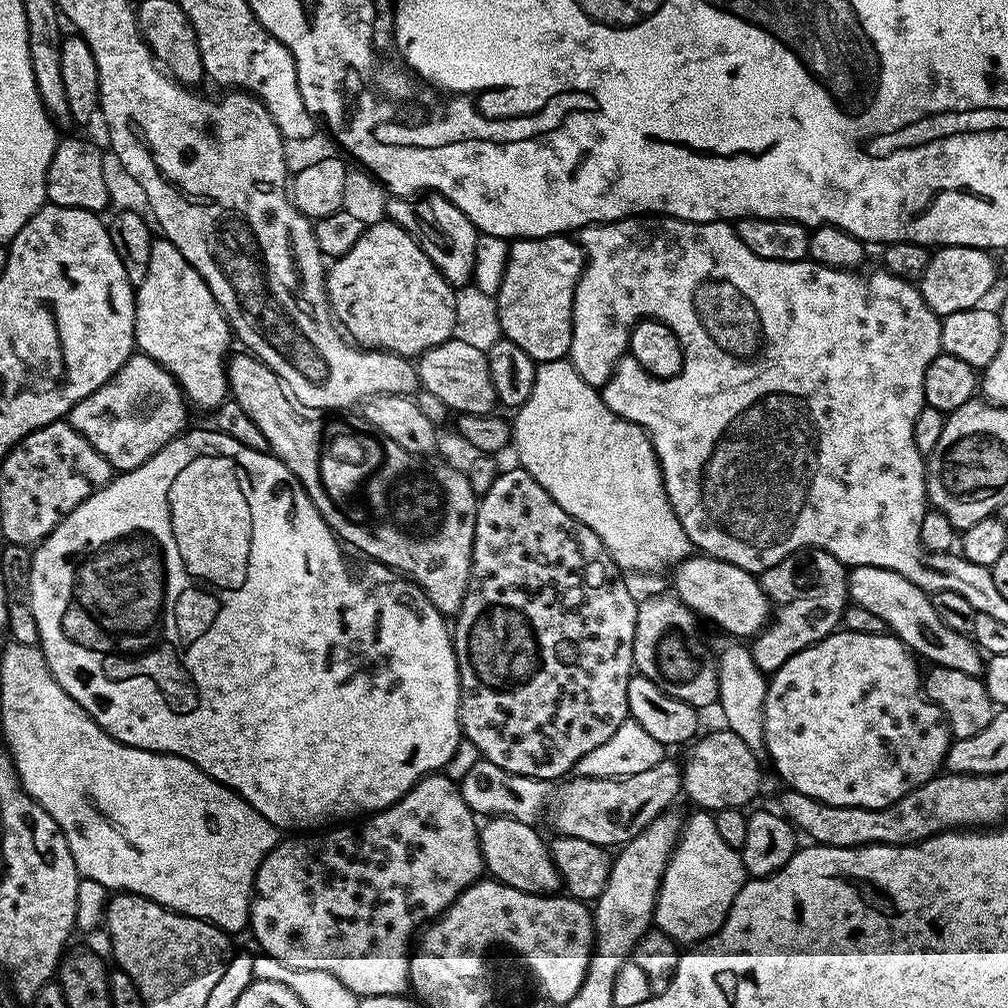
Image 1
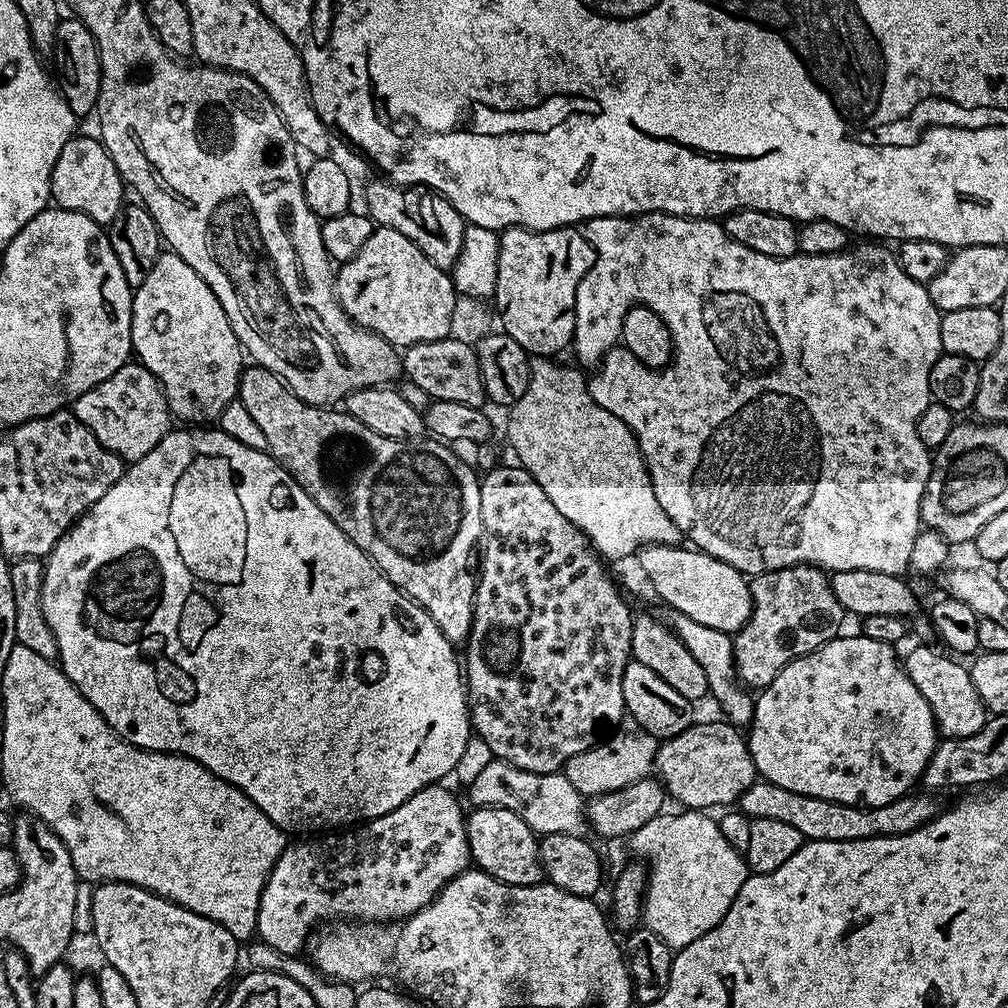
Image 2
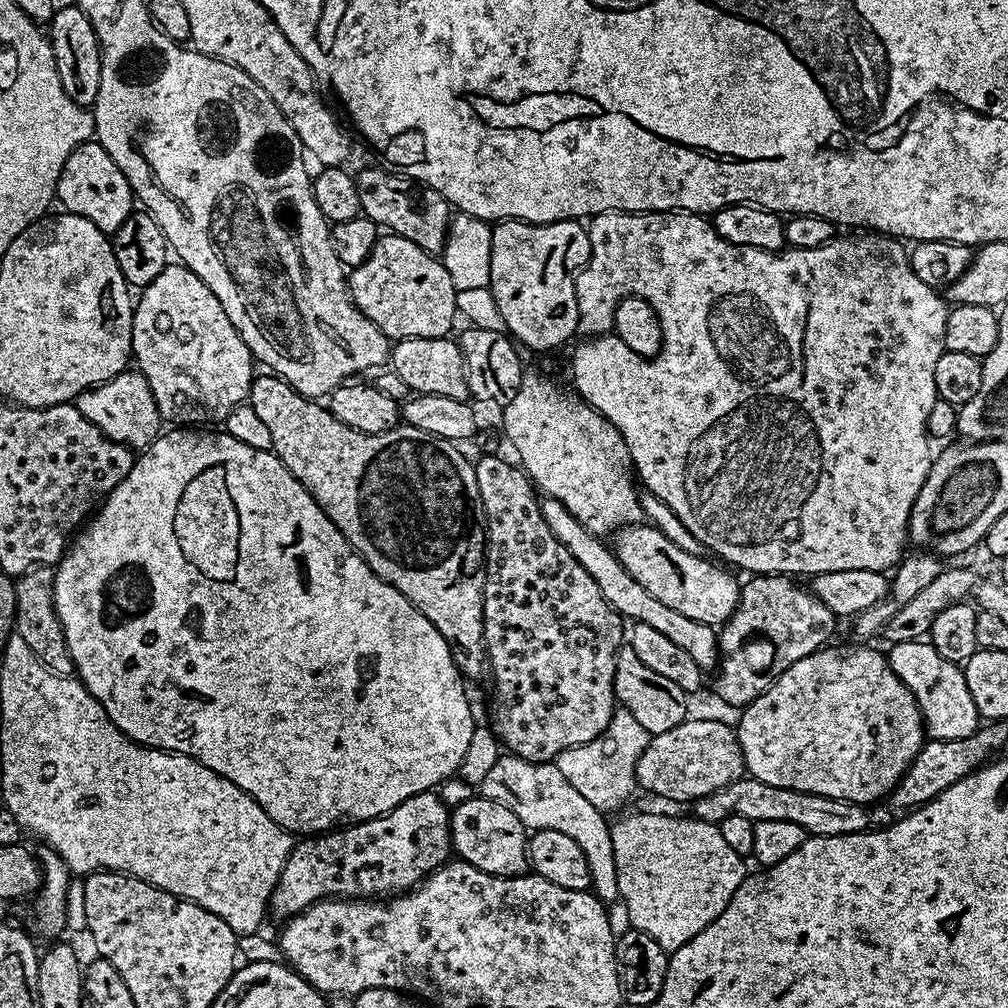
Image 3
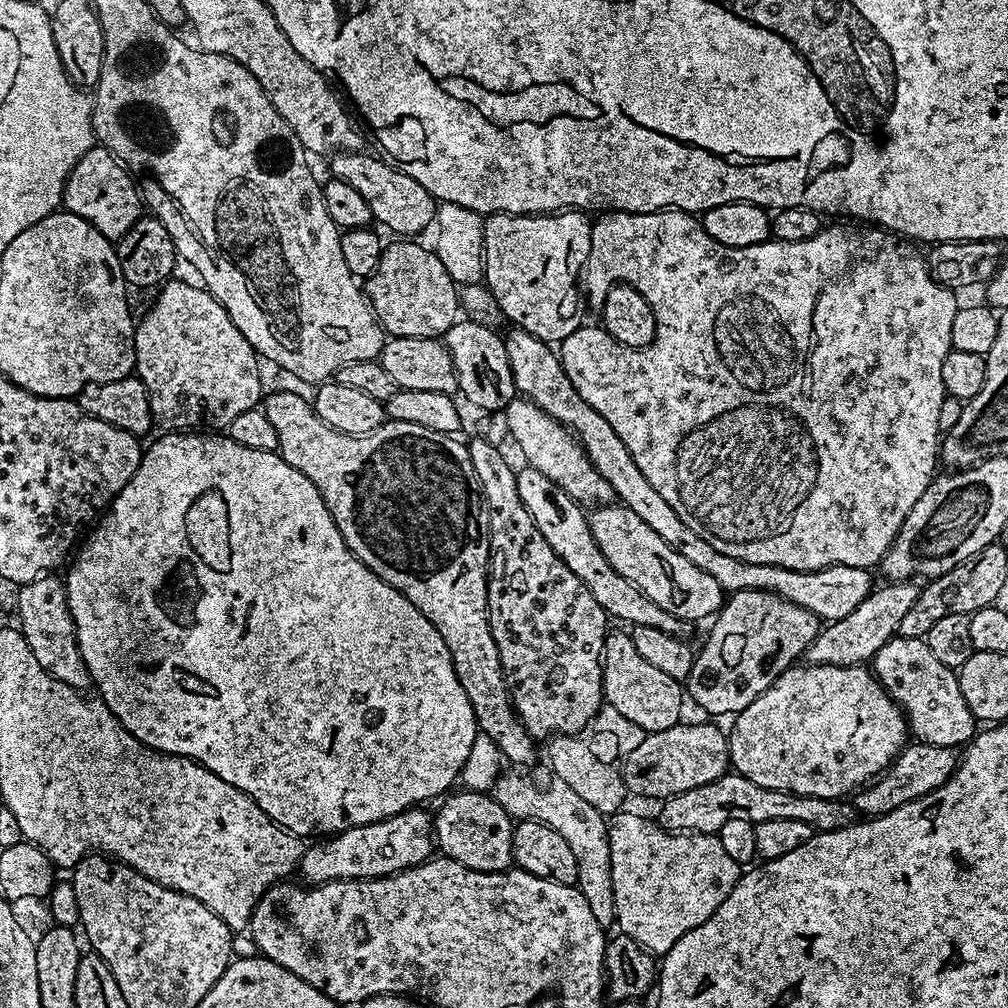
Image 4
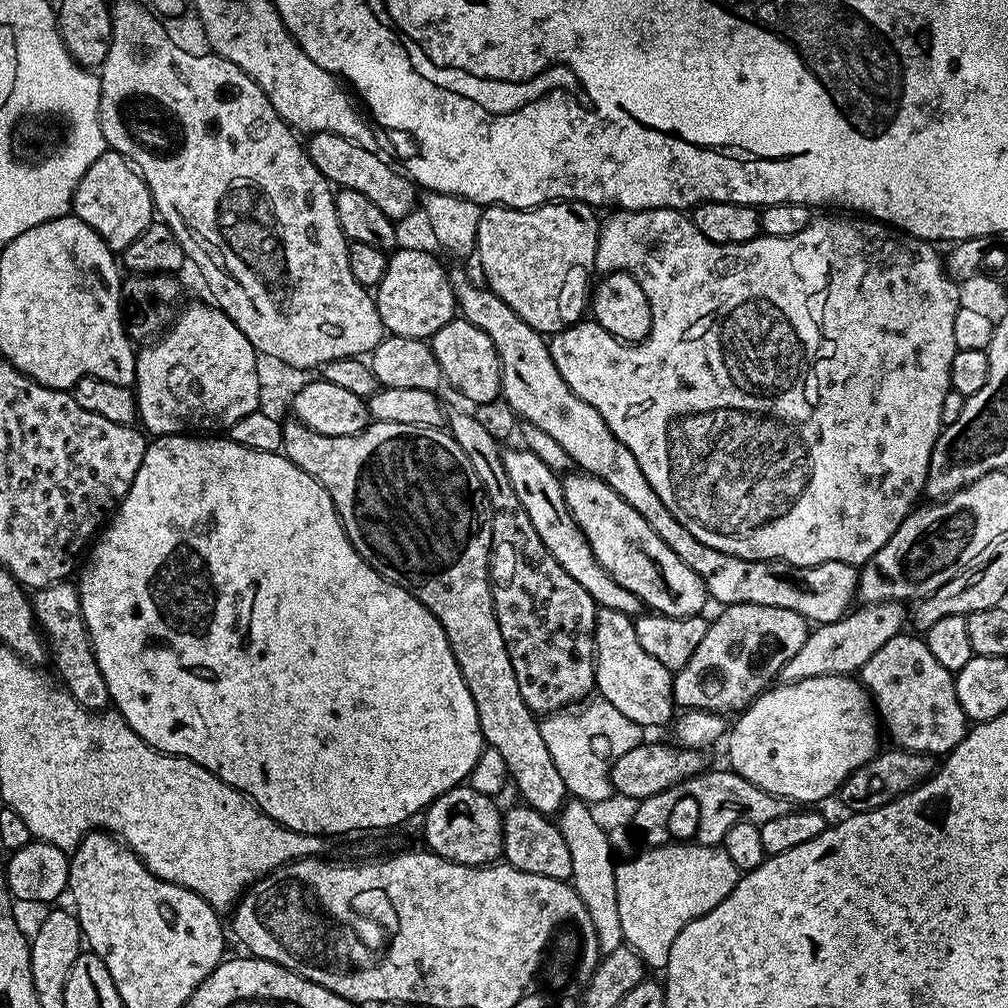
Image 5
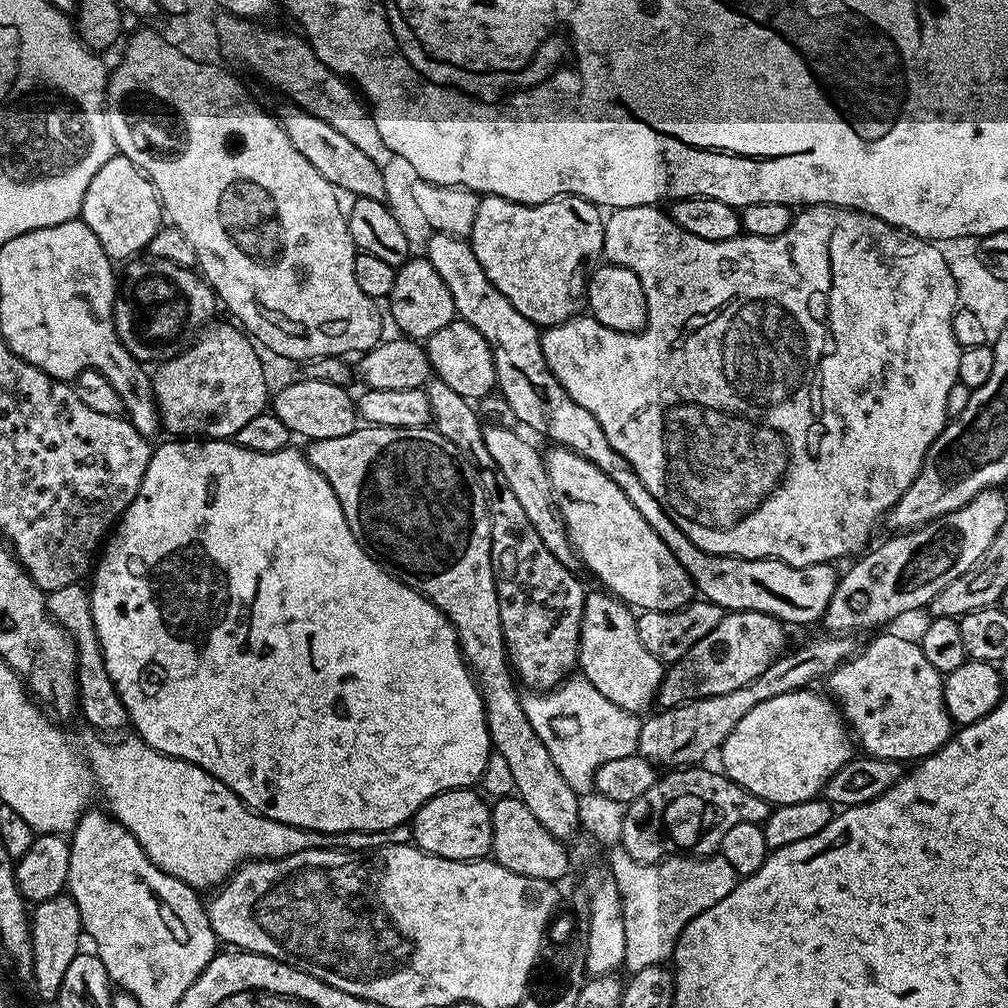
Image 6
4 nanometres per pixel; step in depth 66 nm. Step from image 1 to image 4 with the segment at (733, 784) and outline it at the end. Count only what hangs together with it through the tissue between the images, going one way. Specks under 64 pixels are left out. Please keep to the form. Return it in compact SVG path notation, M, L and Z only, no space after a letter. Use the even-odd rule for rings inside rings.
M687 722L647 733L642 742L638 742L638 747L630 750L622 765L624 786L629 793L663 798L706 786L706 782L722 778L729 768L728 737L725 729L715 728L712 724Z

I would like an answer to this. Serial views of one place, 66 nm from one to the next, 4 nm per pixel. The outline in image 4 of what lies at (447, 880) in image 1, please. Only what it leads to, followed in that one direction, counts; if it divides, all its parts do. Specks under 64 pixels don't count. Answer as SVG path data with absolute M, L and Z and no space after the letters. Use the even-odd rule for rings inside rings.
M420 806L407 808L404 812L394 814L385 820L379 820L366 826L347 828L345 832L337 832L327 838L317 839L317 844L309 843L304 848L298 865L298 872L305 876L309 885L325 884L331 880L375 880L378 876L390 876L403 872L406 868L415 868L423 864L434 852L434 820L424 813Z

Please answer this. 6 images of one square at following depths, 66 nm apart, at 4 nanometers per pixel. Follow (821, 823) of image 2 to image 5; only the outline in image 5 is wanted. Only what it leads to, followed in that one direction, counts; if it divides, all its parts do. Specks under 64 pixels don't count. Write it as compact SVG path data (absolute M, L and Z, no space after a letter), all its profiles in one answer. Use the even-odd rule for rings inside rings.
M705 770L640 801L631 827L640 831L643 843L648 846L667 844L670 838L676 842L695 841L716 846L723 841L726 830L738 822L762 825L770 822L770 818L782 818L782 814L793 808L793 801L770 794L754 786L754 782L746 782L737 772Z

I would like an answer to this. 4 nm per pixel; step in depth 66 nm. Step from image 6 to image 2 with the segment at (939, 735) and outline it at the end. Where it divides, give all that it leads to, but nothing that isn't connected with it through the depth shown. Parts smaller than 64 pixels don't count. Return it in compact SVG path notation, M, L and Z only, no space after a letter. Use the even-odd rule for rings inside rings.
M916 648L902 660L904 672L918 686L922 698L930 702L930 710L936 719L936 726L941 737L953 740L966 738L970 734L978 734L982 726L988 721L989 711L985 708L982 698L978 698L978 690L974 690L972 673L967 667L959 664L959 659L935 652L932 648Z

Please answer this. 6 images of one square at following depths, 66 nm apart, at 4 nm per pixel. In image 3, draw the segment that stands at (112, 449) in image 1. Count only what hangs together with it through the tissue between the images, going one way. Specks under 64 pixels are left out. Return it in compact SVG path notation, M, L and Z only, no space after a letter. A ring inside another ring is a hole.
M139 370L122 371L103 384L85 388L74 403L80 413L94 422L94 426L98 426L109 438L117 440L119 444L126 444L133 450L147 449L161 435L162 421L154 402L154 394L147 378Z

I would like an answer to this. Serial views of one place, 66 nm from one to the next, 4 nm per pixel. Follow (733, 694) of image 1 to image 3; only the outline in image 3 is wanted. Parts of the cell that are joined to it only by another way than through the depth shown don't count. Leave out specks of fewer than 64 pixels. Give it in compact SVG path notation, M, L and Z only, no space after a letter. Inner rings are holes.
M544 496L540 500L540 513L546 526L550 526L554 538L558 538L558 542L562 542L562 546L566 546L566 550L570 550L574 558L578 558L582 570L586 570L586 574L590 574L590 578L598 582L598 590L602 590L602 598L606 598L608 605L620 617L628 622L639 622L650 626L653 630L658 630L658 634L666 634L666 638L670 638L674 646L682 646L682 650L686 650L686 654L690 654L690 658L694 658L694 662L702 670L717 667L720 645L717 629L713 625L694 622L694 618L686 618L686 614L678 614L678 610L670 610L670 606L662 606L662 602L658 602L658 598L654 598L654 594L650 594L646 586L639 584L622 566L615 551L609 545L607 548L601 537L587 532L576 521L574 514L570 514L570 510L562 506L562 502L558 502L552 496Z

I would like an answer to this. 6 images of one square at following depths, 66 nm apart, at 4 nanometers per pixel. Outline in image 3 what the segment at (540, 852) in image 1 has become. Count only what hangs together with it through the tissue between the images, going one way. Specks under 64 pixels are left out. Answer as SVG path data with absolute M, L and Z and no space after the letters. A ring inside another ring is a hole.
M473 795L473 800L464 800L450 812L448 825L452 831L452 846L455 855L464 863L474 866L491 876L519 876L529 871L528 838L523 822L506 806L498 806L498 802L490 802L485 796Z

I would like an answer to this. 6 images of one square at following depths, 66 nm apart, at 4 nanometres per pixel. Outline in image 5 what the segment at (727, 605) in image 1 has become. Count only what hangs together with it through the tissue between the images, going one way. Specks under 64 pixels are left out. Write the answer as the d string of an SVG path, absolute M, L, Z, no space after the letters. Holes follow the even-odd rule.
M575 474L564 476L564 497L566 506L574 518L574 522L582 530L586 542L590 542L590 550L598 558L598 562L608 572L618 586L626 586L630 594L640 600L641 605L648 604L653 613L661 616L699 616L705 610L704 603L709 603L710 597L702 578L654 534L654 530L617 494L606 482L598 476Z

